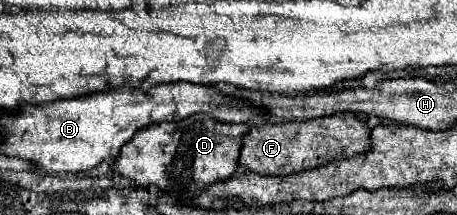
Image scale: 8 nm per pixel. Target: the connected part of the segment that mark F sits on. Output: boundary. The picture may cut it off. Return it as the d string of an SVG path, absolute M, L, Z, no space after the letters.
M335 114L325 118L313 118L305 122L265 122L259 128L251 128L243 136L239 164L259 172L263 176L283 176L301 172L305 168L317 168L333 158L349 158L365 154L371 148L371 130L355 114Z

